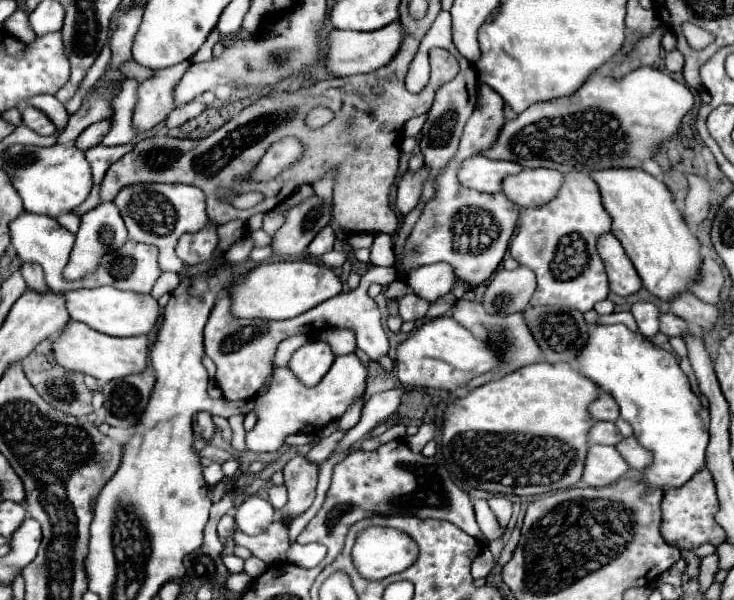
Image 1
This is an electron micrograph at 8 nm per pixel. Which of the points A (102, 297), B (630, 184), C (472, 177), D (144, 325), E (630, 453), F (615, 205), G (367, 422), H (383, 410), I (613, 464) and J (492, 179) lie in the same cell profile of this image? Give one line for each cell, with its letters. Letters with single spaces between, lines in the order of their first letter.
A D
B F
C J
E
G H
I

